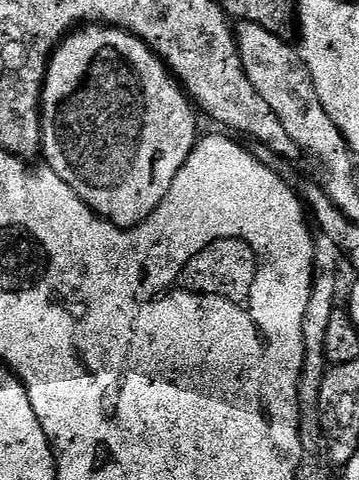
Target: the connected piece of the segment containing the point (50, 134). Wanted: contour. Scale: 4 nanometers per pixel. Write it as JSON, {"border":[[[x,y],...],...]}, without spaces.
{"border":[[[89,23],[72,30],[49,58],[49,69],[45,72],[45,87],[41,92],[41,153],[43,158],[45,157],[44,164],[53,169],[55,175],[59,175],[59,179],[63,179],[67,187],[75,190],[100,217],[121,229],[131,229],[134,225],[146,221],[155,211],[155,207],[163,203],[167,191],[171,191],[171,183],[175,183],[175,175],[179,175],[179,171],[187,163],[191,151],[199,140],[197,117],[199,118],[198,110],[189,100],[189,94],[181,88],[177,78],[170,73],[164,61],[149,48],[147,43],[120,27]]]}

